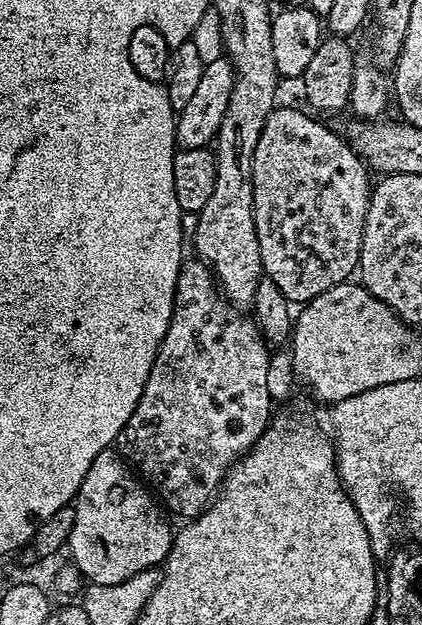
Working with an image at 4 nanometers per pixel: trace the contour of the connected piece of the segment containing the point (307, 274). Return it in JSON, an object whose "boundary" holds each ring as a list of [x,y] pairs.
{"boundary":[[[276,107],[269,115],[269,119],[265,119],[265,127],[261,127],[261,139],[257,139],[257,147],[253,150],[253,219],[257,227],[257,243],[261,247],[263,271],[266,277],[273,279],[273,283],[277,283],[277,288],[281,291],[281,295],[285,295],[285,299],[292,303],[312,301],[317,295],[344,284],[350,278],[347,276],[350,273],[352,276],[358,270],[361,235],[365,227],[365,215],[367,214],[373,188],[372,178],[367,178],[369,169],[363,158],[357,156],[355,150],[351,148],[350,144],[340,134],[339,138],[333,130],[326,129],[318,121],[318,119],[320,120],[318,116],[312,115],[310,112],[307,113],[302,113],[299,109]]]}

